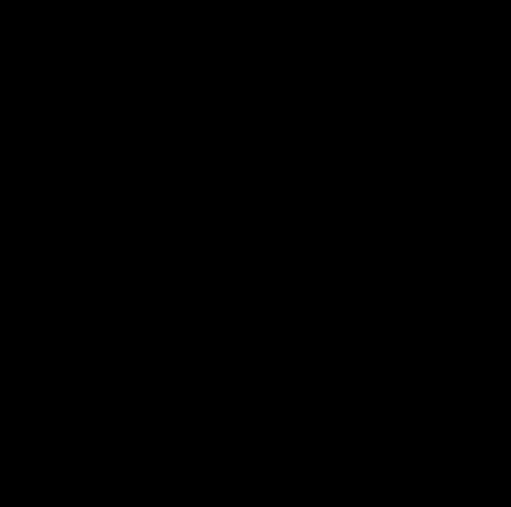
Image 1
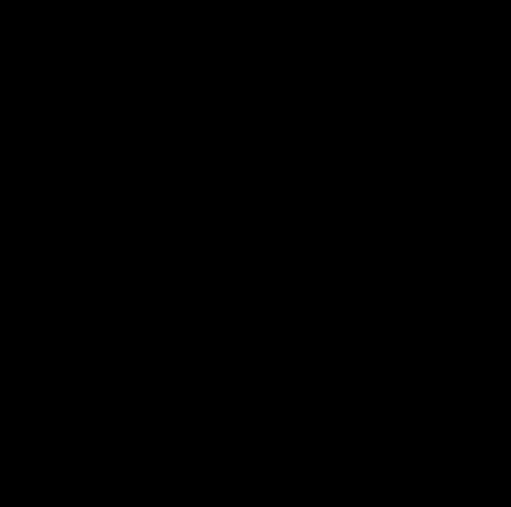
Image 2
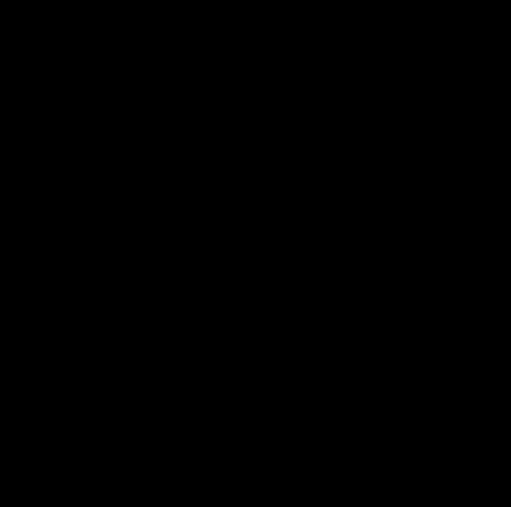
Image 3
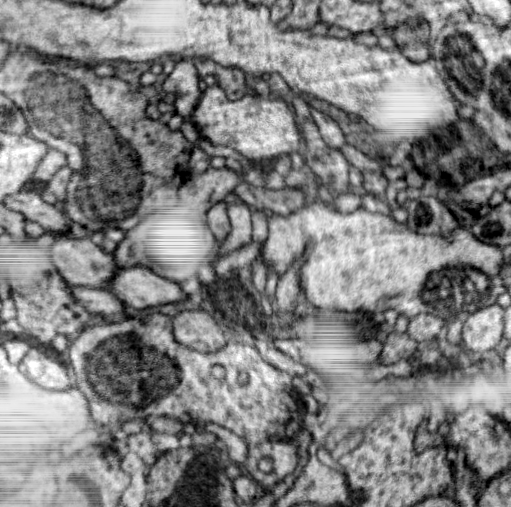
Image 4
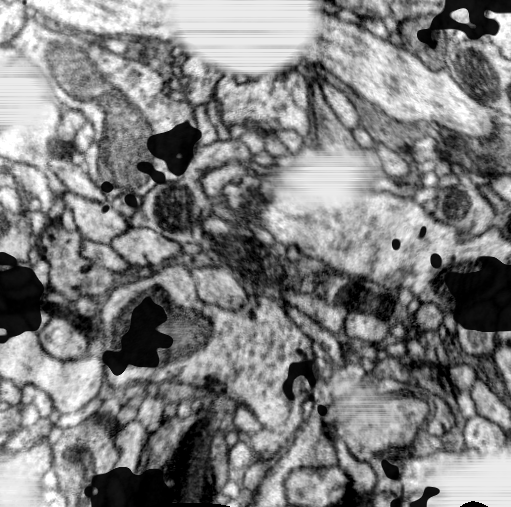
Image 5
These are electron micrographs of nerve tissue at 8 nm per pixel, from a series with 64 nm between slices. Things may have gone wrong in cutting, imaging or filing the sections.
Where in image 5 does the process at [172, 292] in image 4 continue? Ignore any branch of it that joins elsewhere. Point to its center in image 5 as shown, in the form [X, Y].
[141, 247]

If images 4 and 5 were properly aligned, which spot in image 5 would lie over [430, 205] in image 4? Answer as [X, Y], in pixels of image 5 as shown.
[464, 191]

